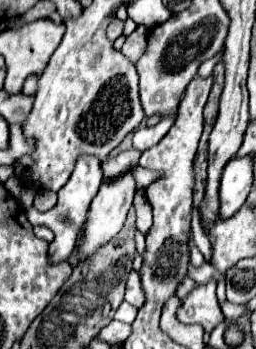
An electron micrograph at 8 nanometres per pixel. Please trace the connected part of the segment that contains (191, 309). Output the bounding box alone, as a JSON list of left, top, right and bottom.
[176,279,224,333]

